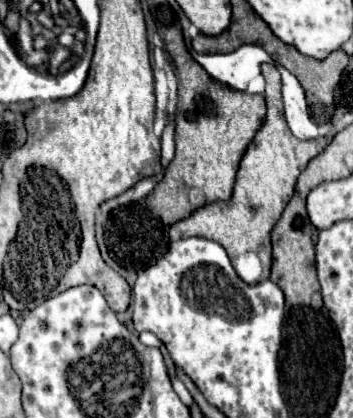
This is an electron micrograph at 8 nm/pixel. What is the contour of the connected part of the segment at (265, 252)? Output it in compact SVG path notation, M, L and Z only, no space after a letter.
M263 64L261 72L267 82L265 86L267 118L241 158L233 196L227 202L213 202L213 204L201 206L195 212L191 212L187 218L171 224L169 238L179 240L183 236L203 236L219 242L231 258L237 258L247 250L253 250L259 254L263 262L263 278L267 278L271 268L269 232L277 222L277 216L281 216L285 204L291 200L295 192L297 176L301 174L301 170L307 166L311 158L323 152L323 148L327 146L327 138L317 138L317 140L295 138L287 128L287 122L283 116L279 70L275 68L275 64Z

